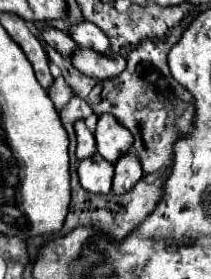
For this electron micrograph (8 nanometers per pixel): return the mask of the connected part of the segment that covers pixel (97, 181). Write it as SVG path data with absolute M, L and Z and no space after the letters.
M80 160L78 162L78 176L82 188L94 194L108 194L112 188L112 176L114 176L114 164L106 160Z

